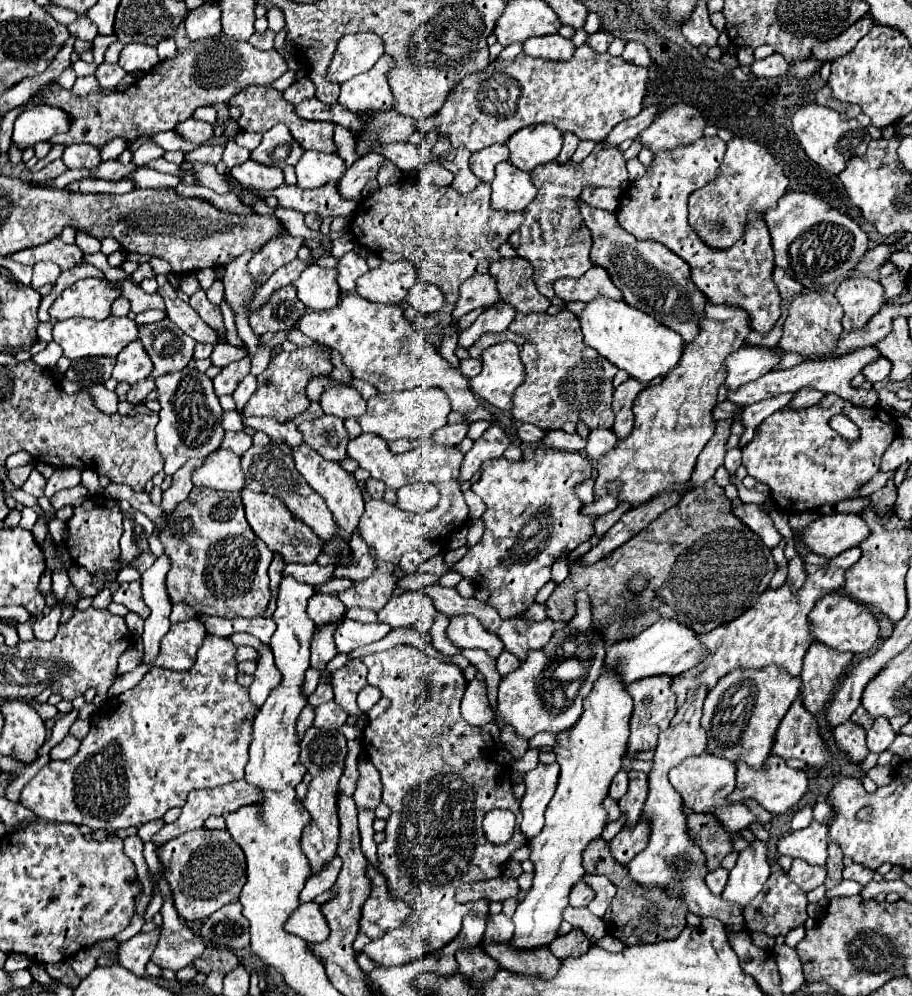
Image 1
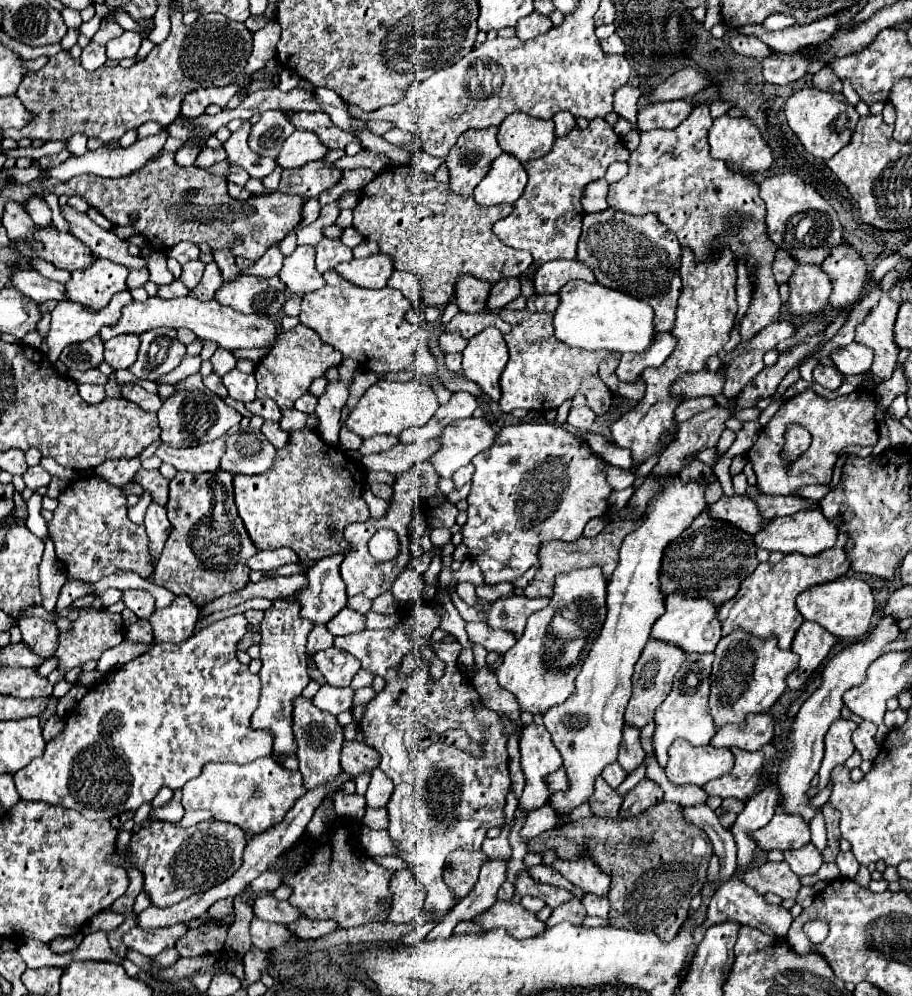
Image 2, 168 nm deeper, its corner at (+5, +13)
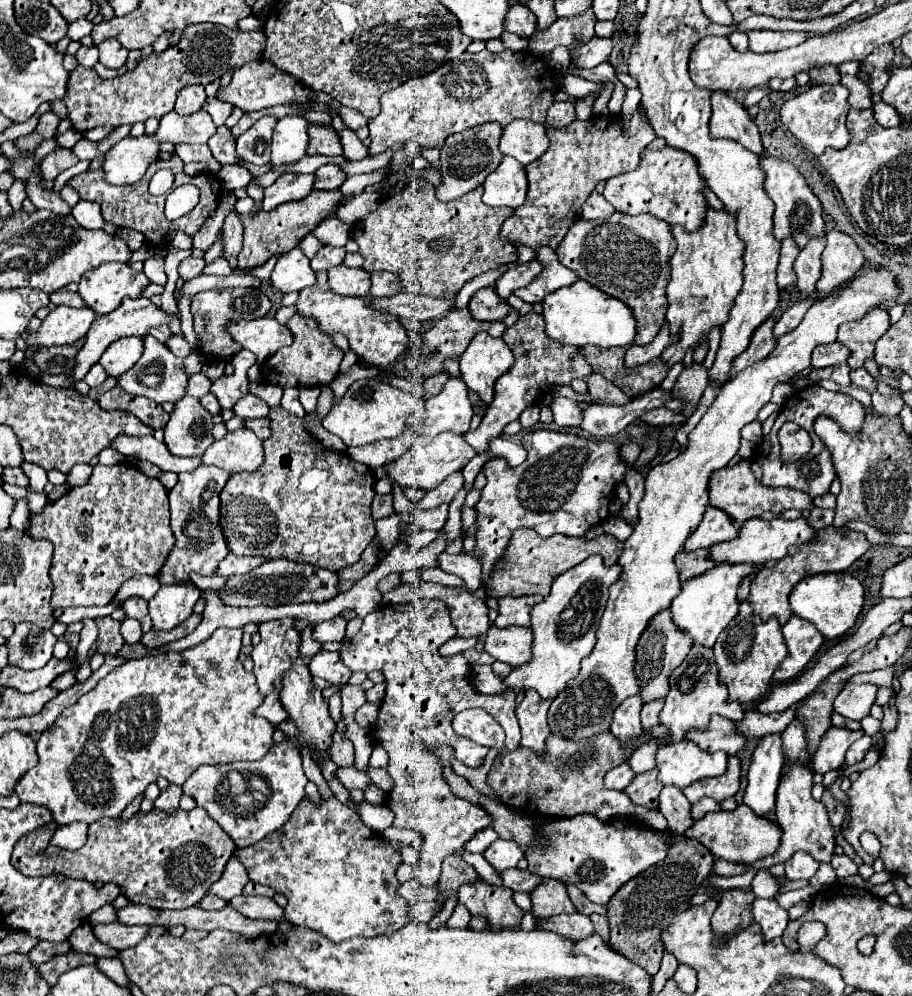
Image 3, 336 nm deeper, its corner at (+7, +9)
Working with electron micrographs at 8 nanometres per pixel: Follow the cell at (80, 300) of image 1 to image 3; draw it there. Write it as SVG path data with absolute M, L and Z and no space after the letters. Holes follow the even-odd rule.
M105 263L99 269L85 271L77 293L97 315L107 315L121 305L123 297L137 299L145 285L149 279L135 273L127 263Z

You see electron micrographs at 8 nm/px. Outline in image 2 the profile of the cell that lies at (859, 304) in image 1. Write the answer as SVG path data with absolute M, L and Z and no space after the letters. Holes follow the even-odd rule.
M841 241L827 251L827 259L821 263L823 271L829 275L833 291L831 305L837 309L847 309L859 301L867 287L867 267L857 247Z

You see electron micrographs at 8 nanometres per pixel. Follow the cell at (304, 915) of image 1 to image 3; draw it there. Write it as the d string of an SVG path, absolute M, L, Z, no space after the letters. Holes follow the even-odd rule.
M233 897L229 901L239 913L247 915L249 919L283 919L283 909L269 897Z

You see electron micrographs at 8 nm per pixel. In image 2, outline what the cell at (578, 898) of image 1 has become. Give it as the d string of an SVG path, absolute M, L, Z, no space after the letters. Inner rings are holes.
M577 859L577 861L553 861L551 867L559 871L565 879L569 879L575 887L581 887L587 893L597 897L607 897L611 887L611 875L607 875L597 863L591 859Z

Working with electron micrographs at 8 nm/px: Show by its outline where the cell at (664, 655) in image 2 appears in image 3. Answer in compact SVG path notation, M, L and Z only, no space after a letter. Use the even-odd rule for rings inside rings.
M669 609L657 613L649 621L649 627L643 631L643 635L641 635L639 643L637 643L637 661L635 661L637 683L641 687L639 695L641 695L643 703L649 703L653 699L665 699L665 695L669 693L669 675L687 657L691 647L693 647L693 641L689 639L689 635L685 635L683 631L679 631L673 625Z

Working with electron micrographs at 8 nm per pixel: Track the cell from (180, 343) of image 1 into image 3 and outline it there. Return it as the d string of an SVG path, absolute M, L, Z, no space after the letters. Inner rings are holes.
M147 335L143 341L145 341L145 351L141 359L137 361L137 365L133 365L127 373L119 377L119 387L131 395L143 395L157 403L165 403L165 401L177 403L185 395L185 387L187 387L187 375L183 371L183 361L175 357L171 349L165 343L157 341L153 335Z

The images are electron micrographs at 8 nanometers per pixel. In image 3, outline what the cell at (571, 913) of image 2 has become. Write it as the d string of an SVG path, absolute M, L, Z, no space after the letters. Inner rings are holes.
M547 879L543 881L533 893L533 915L537 919L551 919L555 915L563 915L563 913L577 913L577 909L573 907L567 891L565 891L565 883L555 881L555 879Z

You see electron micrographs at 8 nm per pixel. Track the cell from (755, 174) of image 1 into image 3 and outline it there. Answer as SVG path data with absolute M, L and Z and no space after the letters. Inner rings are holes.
M715 91L711 97L713 115L709 121L709 133L713 139L731 139L741 143L755 155L763 153L761 135L747 111L727 93Z

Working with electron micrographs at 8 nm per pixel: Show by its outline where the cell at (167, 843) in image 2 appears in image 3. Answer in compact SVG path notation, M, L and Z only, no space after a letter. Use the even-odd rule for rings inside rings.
M201 807L165 815L151 809L145 815L133 815L129 821L99 819L89 825L87 843L77 849L61 849L51 845L57 823L47 823L25 835L13 849L13 865L25 875L63 873L85 881L115 883L125 891L131 903L141 903L153 909L187 909L197 905L207 889L221 879L229 857L235 853L235 843L209 819Z

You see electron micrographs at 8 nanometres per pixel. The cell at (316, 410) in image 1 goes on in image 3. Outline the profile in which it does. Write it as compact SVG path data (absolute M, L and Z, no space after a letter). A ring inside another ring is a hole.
M285 389L281 405L283 405L283 409L287 409L289 413L293 413L293 415L297 415L301 419L307 415L305 409L301 407L301 403L299 403L299 389Z

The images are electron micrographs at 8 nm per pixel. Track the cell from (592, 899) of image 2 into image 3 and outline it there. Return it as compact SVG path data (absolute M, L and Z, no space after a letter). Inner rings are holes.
M593 913L593 915L591 915L591 921L593 921L593 925L595 925L595 931L607 941L607 939L609 939L609 921L607 921L607 917Z

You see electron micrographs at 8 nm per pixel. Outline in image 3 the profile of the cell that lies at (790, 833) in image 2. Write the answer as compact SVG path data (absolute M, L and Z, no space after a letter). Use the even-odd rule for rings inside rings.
M739 805L735 811L707 813L685 831L685 837L701 841L715 857L721 857L725 861L755 863L757 859L763 859L777 851L777 847L781 845L781 827L777 821L761 819L749 807Z

